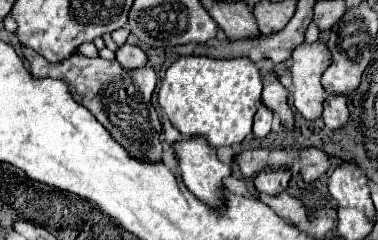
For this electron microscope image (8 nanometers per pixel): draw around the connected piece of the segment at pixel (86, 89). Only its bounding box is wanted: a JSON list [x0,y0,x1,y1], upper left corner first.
[23,48,163,160]

